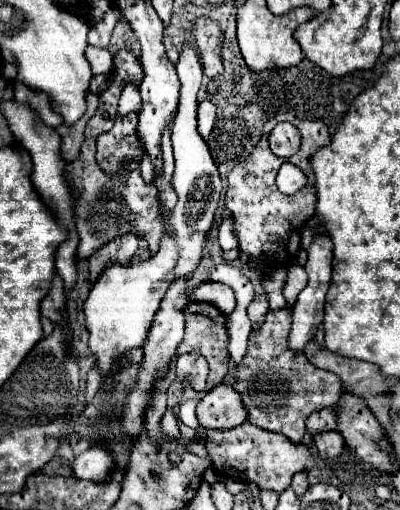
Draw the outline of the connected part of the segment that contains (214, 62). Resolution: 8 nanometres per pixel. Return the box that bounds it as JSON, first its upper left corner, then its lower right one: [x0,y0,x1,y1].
[193,17,223,77]

